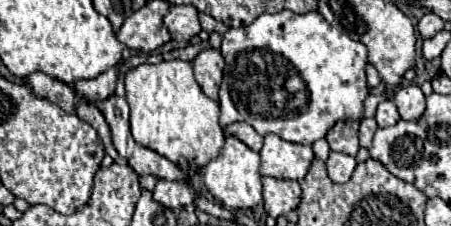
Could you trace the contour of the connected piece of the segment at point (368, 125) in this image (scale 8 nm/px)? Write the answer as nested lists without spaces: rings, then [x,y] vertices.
[[[362,119],[360,121],[360,145],[362,147],[368,149],[372,145],[372,137],[374,137],[376,129],[378,129],[376,119]]]

